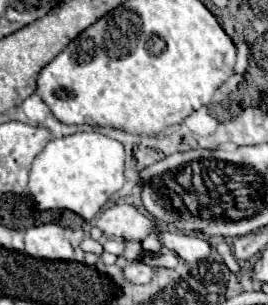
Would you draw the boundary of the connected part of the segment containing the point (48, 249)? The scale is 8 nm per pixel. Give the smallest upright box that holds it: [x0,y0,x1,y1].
[25,223,73,261]

